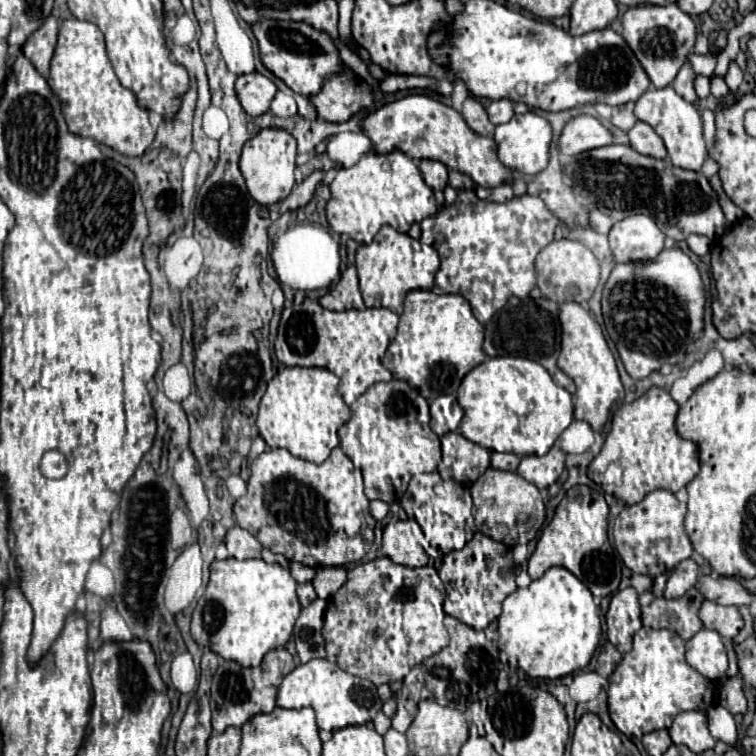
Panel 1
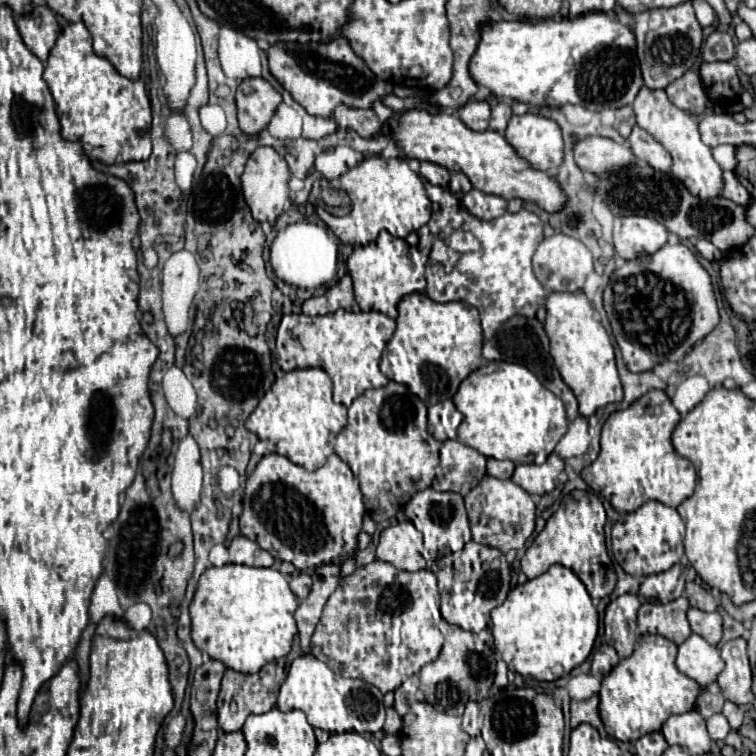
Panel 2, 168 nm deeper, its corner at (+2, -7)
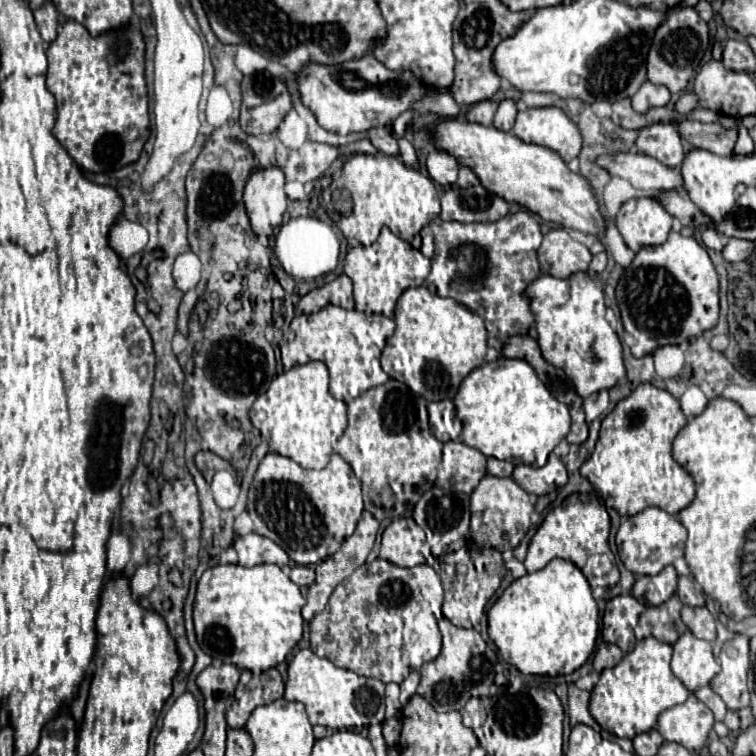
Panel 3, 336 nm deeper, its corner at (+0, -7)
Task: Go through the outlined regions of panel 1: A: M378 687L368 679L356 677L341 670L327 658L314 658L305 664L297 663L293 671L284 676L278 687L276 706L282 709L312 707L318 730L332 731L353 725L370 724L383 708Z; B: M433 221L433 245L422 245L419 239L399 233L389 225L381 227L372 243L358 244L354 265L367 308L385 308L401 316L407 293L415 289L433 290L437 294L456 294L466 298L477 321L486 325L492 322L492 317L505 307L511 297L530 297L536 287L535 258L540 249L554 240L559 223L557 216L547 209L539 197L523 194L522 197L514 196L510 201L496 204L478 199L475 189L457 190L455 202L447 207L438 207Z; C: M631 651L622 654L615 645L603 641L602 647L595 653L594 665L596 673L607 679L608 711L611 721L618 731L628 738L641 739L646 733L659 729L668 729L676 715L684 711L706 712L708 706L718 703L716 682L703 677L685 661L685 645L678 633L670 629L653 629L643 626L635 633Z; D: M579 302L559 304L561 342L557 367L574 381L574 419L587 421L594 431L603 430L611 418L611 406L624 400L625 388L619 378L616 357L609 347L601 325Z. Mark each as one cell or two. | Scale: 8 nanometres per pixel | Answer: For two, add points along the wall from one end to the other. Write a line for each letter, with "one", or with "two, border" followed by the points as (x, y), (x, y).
A: one
B: two, border (432, 245), (439, 260), (434, 274), (432, 289)
C: two, border (622, 654), (620, 661), (607, 678)
D: one

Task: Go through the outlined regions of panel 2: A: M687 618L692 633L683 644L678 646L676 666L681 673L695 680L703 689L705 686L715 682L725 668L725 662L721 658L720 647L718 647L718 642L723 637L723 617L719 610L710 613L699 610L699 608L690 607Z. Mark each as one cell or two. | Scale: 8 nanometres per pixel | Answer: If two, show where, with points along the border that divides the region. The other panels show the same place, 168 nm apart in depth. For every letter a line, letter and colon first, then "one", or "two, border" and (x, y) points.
A: two, border (692, 633), (697, 633), (717, 647)

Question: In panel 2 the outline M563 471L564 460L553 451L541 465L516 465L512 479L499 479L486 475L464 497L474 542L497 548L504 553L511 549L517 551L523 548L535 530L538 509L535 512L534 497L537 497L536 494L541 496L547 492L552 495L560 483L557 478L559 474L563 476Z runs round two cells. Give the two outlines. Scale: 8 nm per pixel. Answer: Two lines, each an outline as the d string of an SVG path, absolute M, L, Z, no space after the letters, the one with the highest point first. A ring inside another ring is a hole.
M555 451L547 457L541 465L521 464L516 465L513 482L524 488L529 495L537 497L536 494L552 495L555 487L560 483L559 474L563 476L564 460Z
M486 475L464 497L474 542L497 548L504 553L523 548L535 530L538 509L535 512L533 500L534 496L529 495L519 484L515 484L513 479Z

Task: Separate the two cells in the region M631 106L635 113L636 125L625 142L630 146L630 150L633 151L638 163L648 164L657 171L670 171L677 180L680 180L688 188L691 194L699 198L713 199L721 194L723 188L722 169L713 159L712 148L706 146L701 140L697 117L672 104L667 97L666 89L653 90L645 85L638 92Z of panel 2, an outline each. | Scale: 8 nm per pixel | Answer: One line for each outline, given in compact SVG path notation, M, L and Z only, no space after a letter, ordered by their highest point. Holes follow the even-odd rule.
M643 85L641 91L635 97L635 101L631 103L636 117L636 125L647 130L649 134L654 136L656 140L669 152L672 159L670 173L672 173L677 180L686 186L691 194L702 199L713 199L722 192L722 169L717 165L717 161L713 159L712 148L706 146L700 137L698 129L698 118L694 115L685 112L669 101L666 89L653 90Z
M635 125L625 142L630 146L638 163L648 164L657 171L670 171L672 159L669 152L647 130Z

